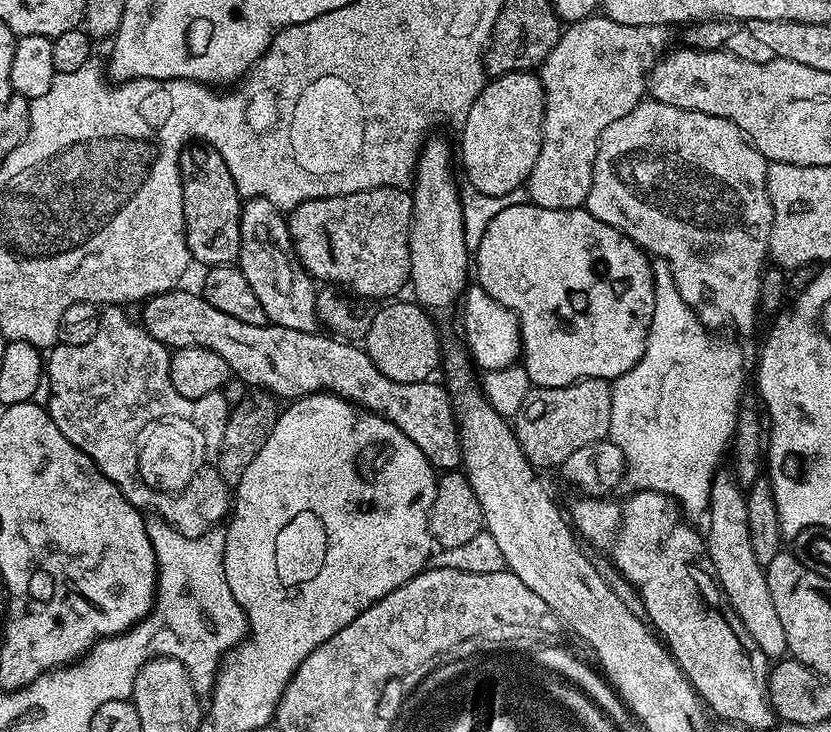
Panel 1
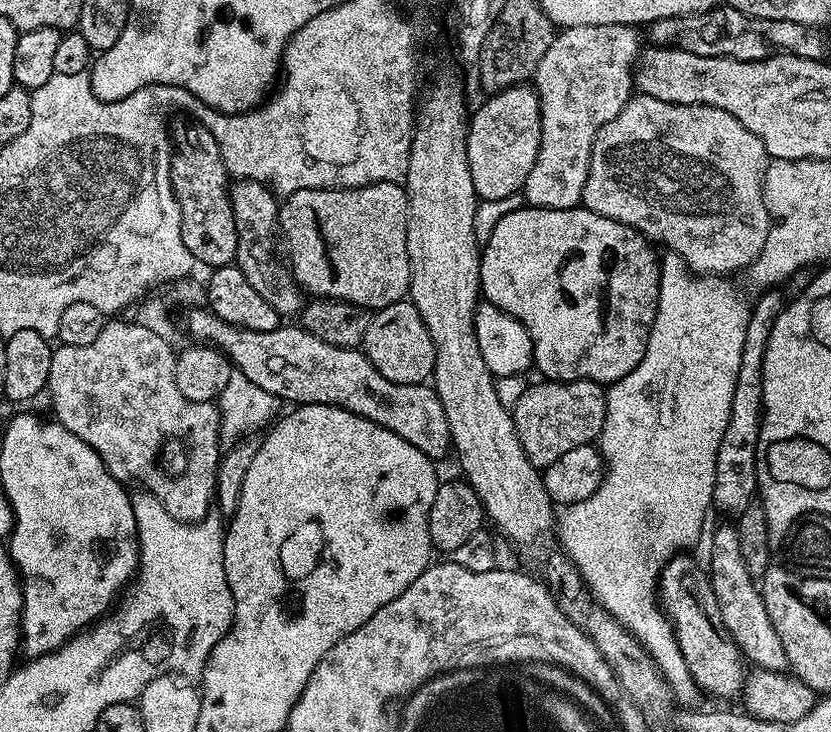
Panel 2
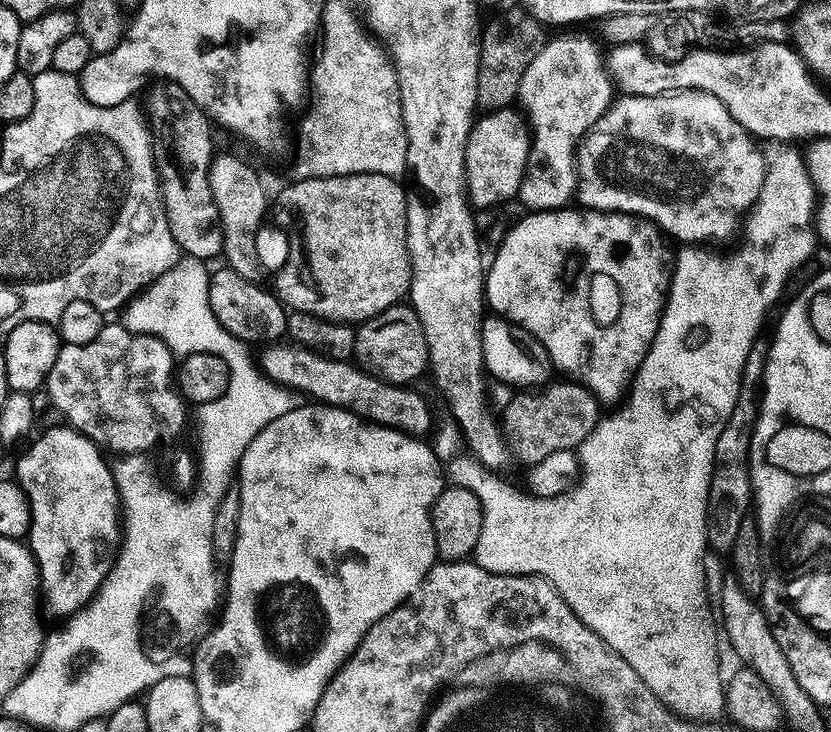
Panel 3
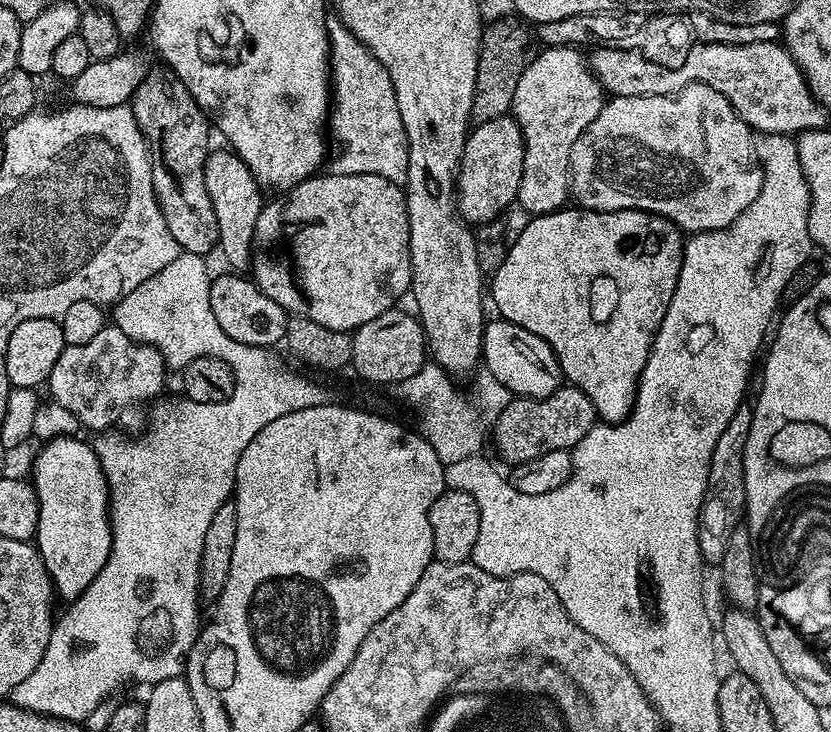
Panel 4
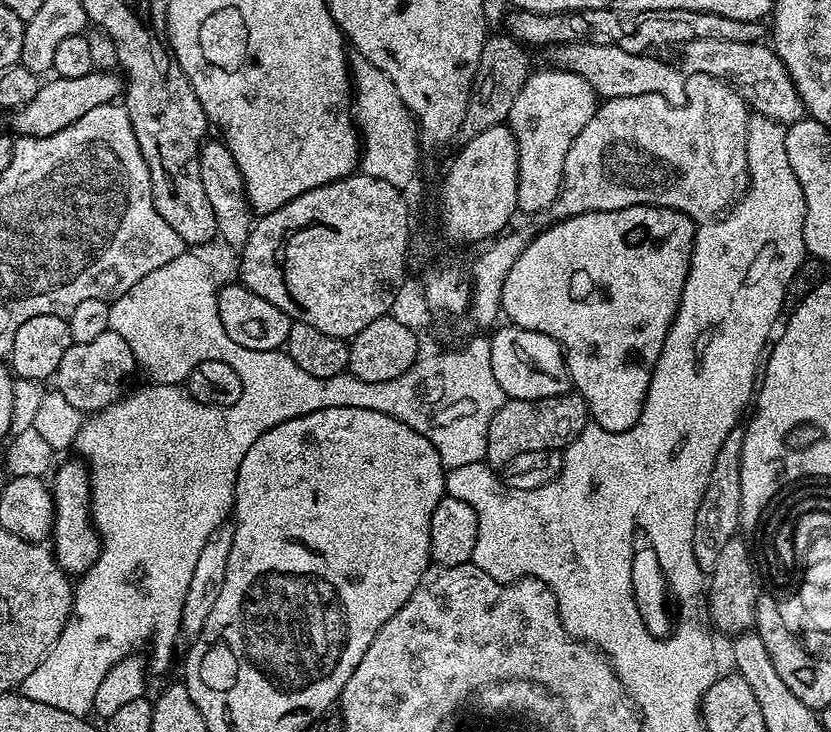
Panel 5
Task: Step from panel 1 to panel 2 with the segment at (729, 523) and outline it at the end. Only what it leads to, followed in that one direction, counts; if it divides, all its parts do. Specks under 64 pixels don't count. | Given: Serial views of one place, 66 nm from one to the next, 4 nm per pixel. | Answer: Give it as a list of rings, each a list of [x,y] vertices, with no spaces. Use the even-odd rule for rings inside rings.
[[[735,523],[720,524],[712,536],[712,568],[710,567],[712,589],[716,595],[716,609],[720,612],[726,630],[734,638],[745,657],[753,660],[756,668],[765,668],[771,672],[789,671],[786,650],[770,622],[766,602],[758,587],[757,577],[753,576],[742,556],[740,529]]]

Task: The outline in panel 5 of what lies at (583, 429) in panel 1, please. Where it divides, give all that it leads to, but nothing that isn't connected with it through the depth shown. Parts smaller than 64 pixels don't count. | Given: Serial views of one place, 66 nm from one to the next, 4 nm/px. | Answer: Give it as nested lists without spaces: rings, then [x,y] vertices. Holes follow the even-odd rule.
[[[565,394],[541,400],[509,400],[494,414],[488,431],[487,463],[506,466],[518,454],[563,450],[573,444],[590,423],[588,404],[578,394]]]

